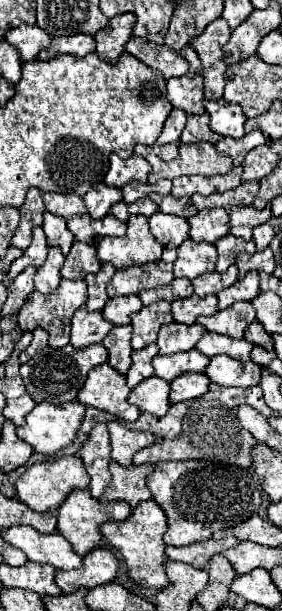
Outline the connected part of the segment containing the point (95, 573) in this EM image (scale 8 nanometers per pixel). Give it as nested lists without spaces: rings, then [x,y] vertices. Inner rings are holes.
[[[94,548],[82,558],[82,568],[78,570],[58,570],[54,580],[64,594],[76,588],[96,588],[114,580],[118,572],[118,560],[108,548]]]

